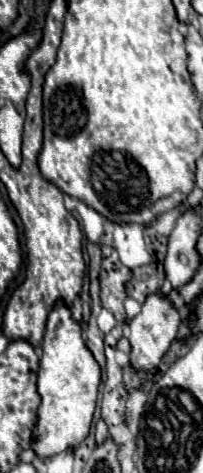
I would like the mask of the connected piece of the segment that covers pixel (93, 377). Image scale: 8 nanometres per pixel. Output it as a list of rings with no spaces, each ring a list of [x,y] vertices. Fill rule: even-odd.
[[[57,301],[47,319],[39,363],[39,421],[33,431],[31,447],[39,457],[53,457],[65,449],[77,447],[87,435],[95,411],[101,369],[83,341],[81,321],[73,319],[73,311],[63,301]]]

